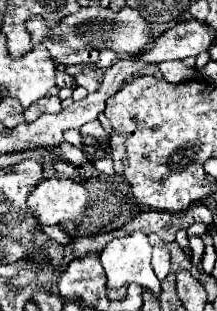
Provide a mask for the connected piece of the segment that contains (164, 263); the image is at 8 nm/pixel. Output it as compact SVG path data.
M157 246L153 248L153 270L155 274L165 280L171 270L171 252L167 246Z

